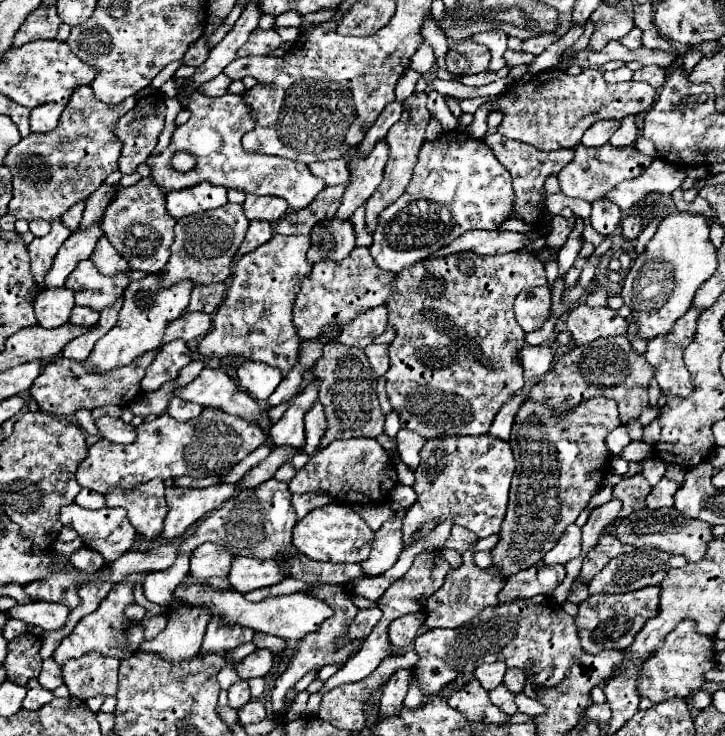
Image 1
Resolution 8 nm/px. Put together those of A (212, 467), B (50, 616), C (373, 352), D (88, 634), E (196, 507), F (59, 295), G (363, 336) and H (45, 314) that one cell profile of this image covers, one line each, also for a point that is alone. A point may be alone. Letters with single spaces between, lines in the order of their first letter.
A
B
C
D
E
F H
G

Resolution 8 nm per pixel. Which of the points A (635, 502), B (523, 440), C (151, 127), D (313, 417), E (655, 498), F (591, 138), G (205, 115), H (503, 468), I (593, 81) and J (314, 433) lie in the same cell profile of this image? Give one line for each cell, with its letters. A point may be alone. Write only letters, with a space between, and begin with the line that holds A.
A
B
C
D J
E
F
G
H
I

